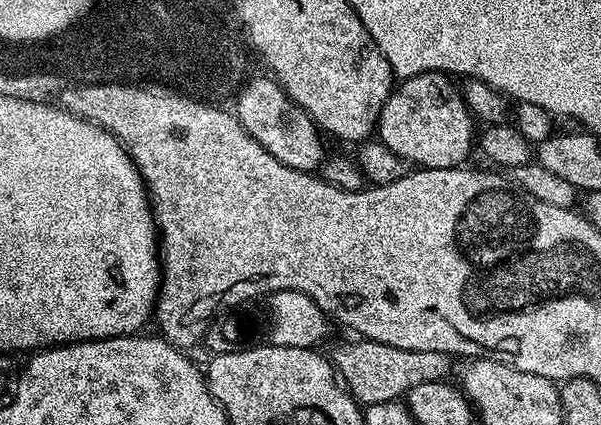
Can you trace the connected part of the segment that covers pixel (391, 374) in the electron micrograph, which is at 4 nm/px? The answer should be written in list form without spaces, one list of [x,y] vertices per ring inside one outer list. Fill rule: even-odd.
[[[357,337],[355,341],[338,343],[330,353],[330,361],[345,387],[364,408],[403,399],[414,384],[443,382],[452,370],[454,358],[451,354],[403,350],[369,338]]]

